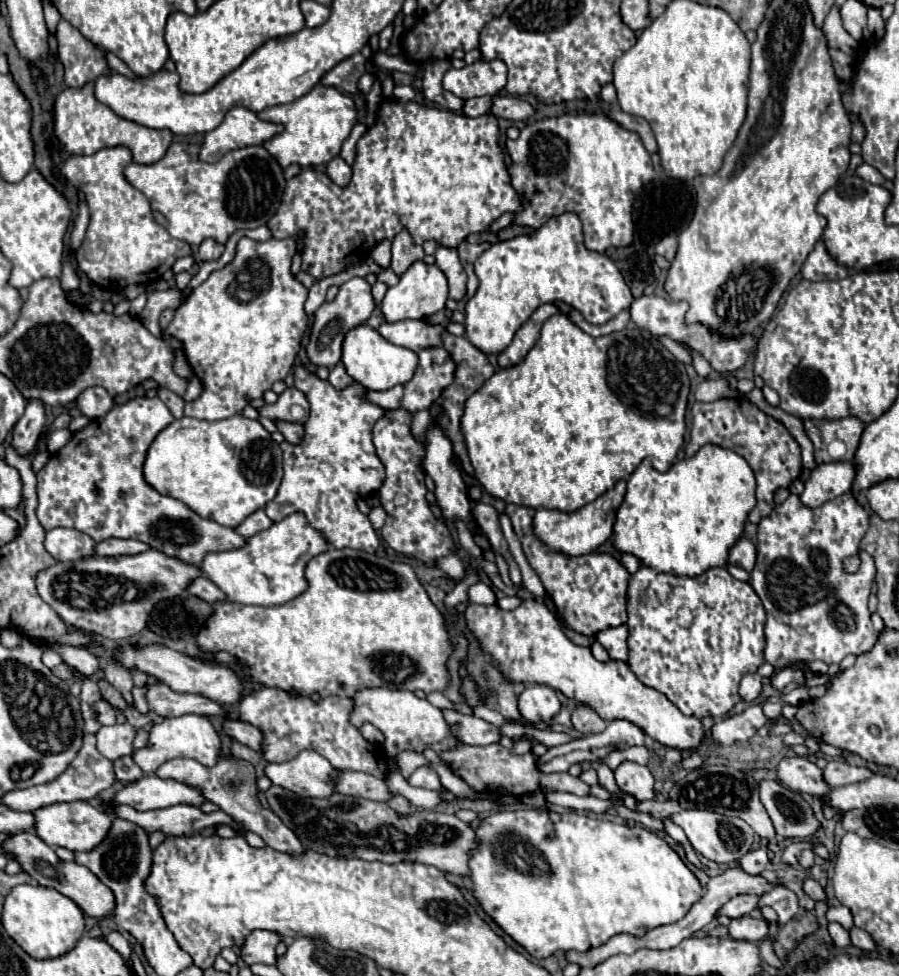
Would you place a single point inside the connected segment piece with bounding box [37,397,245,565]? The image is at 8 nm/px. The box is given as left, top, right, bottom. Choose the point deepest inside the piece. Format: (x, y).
(95, 484)

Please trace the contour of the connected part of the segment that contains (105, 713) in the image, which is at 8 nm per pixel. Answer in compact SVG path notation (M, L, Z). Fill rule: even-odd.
M99 701L93 705L93 709L97 711L97 719L101 721L101 725L113 725L115 723L115 709L107 703L107 701Z

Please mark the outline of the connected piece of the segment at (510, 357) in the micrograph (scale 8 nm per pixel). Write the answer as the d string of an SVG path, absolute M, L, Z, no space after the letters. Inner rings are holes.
M553 303L541 305L537 311L533 311L533 315L527 319L527 323L523 323L523 327L515 333L511 345L509 345L505 351L499 353L499 357L497 357L499 365L501 365L501 367L511 367L511 365L519 363L519 361L527 355L527 351L535 345L543 321L545 321L547 317L551 317L551 315L557 315L557 313L561 313L561 311L559 311L559 307L553 305Z

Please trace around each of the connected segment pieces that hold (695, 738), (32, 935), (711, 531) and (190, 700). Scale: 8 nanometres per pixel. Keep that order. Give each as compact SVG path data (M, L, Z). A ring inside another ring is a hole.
M527 599L517 609L503 611L499 605L487 607L487 605L473 605L471 603L465 609L465 621L467 621L467 629L471 631L471 635L479 641L479 647L493 657L493 665L503 673L503 677L509 683L543 683L543 685L549 685L549 687L561 691L565 697L575 699L577 703L591 707L605 721L629 719L629 721L637 723L645 731L645 735L649 735L651 739L655 739L667 747L691 749L691 747L697 747L701 743L703 725L697 717L683 715L663 693L659 693L653 687L643 685L635 677L635 673L627 667L627 663L617 663L617 661L601 663L591 655L589 647L579 647L579 645L571 643L565 637L565 633L561 631L553 613L545 605L541 605L533 599Z
M43 885L13 887L5 899L1 921L9 937L33 959L53 959L67 953L85 931L83 911L69 897Z
M705 445L695 457L677 461L669 471L661 473L647 459L631 473L627 493L617 509L613 525L613 547L621 553L635 555L641 565L657 573L671 575L701 575L711 567L725 567L729 547L743 535L747 513L755 505L755 475L749 463L731 449Z
M151 683L147 687L145 699L149 703L149 709L161 717L177 717L177 715L185 715L185 713L223 715L223 709L219 707L217 701L211 701L203 695L175 693L163 683Z

